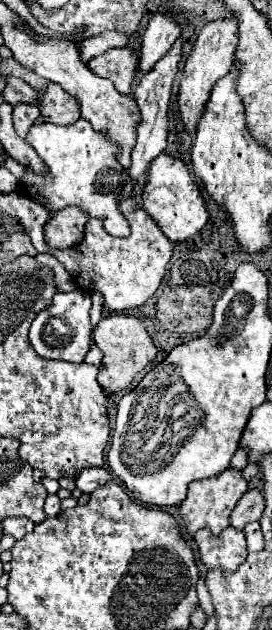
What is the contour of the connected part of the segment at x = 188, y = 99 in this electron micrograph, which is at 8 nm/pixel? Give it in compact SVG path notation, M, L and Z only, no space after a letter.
M230 17L230 19L216 19L212 23L208 23L194 47L192 47L192 53L188 55L186 59L186 65L184 65L184 73L180 77L180 93L178 93L178 105L180 105L180 117L182 117L182 123L184 127L188 129L188 133L194 137L196 133L196 125L204 113L204 105L212 93L212 85L216 81L220 81L220 77L226 77L230 73L230 65L232 65L232 53L234 53L234 47L236 47L236 39L238 39L238 33L236 33L236 21Z

